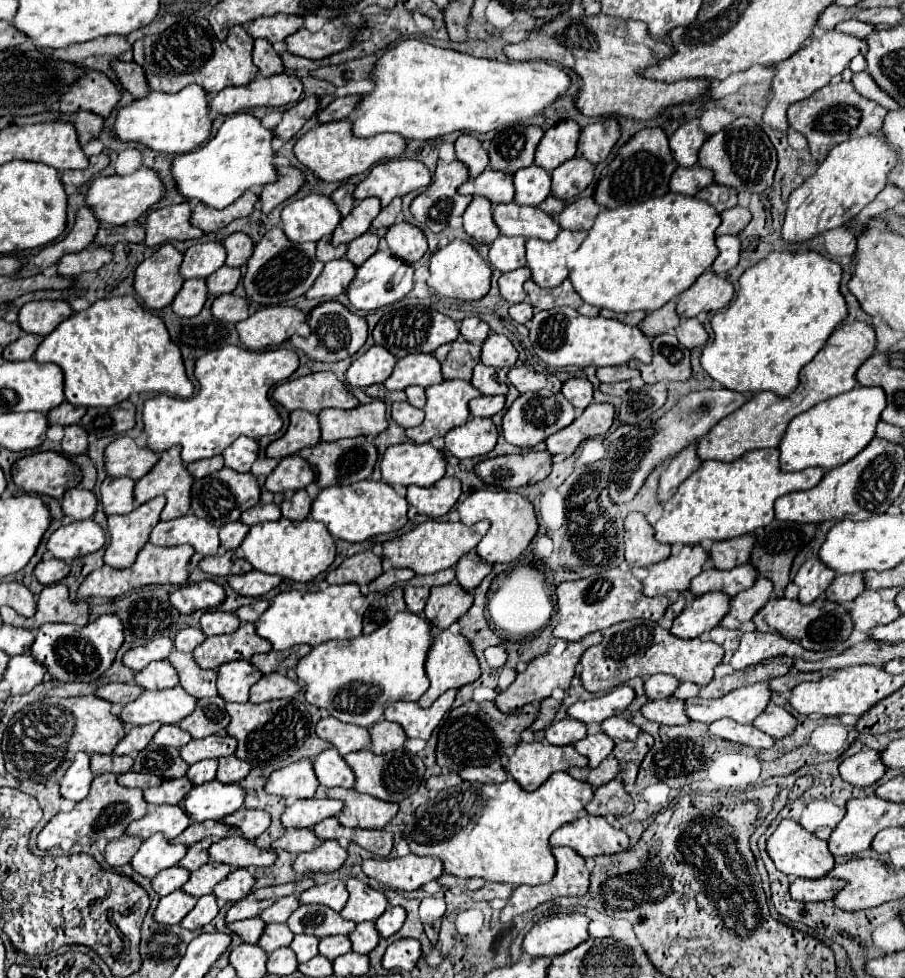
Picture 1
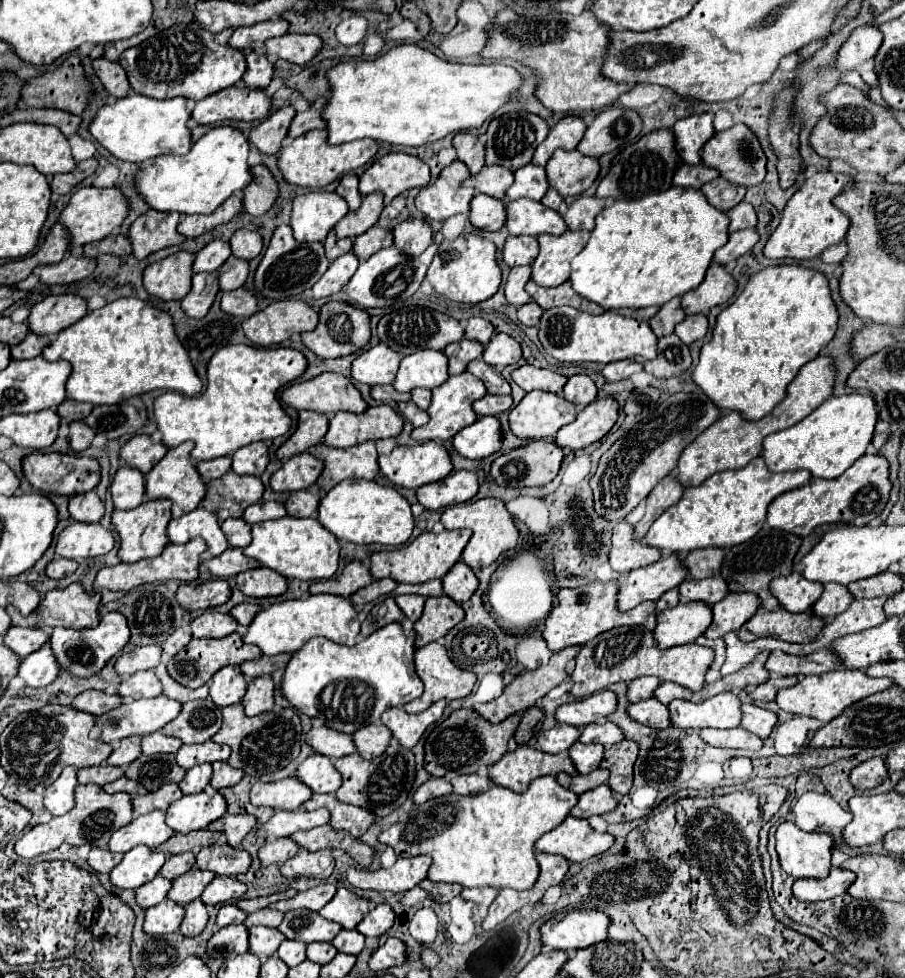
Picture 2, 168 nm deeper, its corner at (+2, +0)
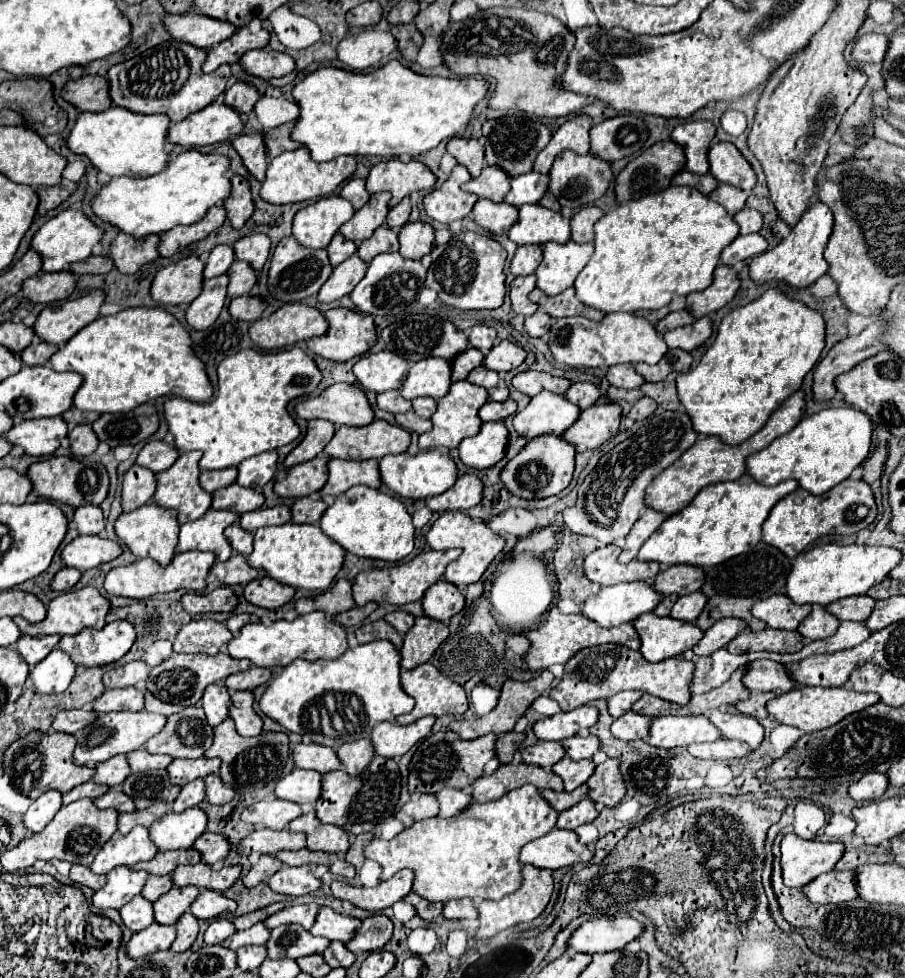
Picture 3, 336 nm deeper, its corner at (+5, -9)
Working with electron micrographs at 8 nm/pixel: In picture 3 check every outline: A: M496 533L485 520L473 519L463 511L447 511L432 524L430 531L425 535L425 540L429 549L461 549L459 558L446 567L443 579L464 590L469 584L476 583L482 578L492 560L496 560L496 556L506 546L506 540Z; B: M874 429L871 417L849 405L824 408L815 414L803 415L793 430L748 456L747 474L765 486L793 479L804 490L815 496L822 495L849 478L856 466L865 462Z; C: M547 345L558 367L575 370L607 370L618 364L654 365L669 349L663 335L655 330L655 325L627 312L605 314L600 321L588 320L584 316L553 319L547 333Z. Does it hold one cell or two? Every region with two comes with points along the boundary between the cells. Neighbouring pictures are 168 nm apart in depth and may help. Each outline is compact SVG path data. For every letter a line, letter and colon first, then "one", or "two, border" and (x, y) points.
A: one
B: one
C: one

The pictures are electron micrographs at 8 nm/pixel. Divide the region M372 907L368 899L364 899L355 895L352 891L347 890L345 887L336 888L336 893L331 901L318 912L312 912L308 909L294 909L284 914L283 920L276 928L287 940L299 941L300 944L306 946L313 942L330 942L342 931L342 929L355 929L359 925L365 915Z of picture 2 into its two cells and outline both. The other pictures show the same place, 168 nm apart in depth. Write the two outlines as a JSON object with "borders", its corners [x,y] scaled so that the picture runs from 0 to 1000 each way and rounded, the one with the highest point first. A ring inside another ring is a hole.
{"borders":[[[[381,907],[371,908],[366,921],[352,933],[354,938],[375,944],[378,950],[392,950],[411,927],[407,919],[392,915]]],[[[325,929],[314,935],[305,949],[317,961],[330,962],[338,967],[346,963],[365,963],[378,952],[375,944],[354,938],[352,933]]]]}

